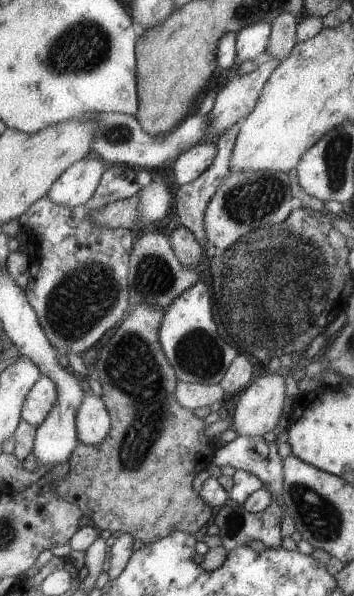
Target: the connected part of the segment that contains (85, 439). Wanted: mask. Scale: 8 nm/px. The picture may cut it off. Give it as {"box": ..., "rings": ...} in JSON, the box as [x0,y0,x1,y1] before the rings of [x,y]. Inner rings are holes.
{"box":[75,392,110,446],"rings":[[[85,392],[82,404],[76,410],[75,429],[77,442],[98,446],[110,428],[109,414],[101,396]]]}

